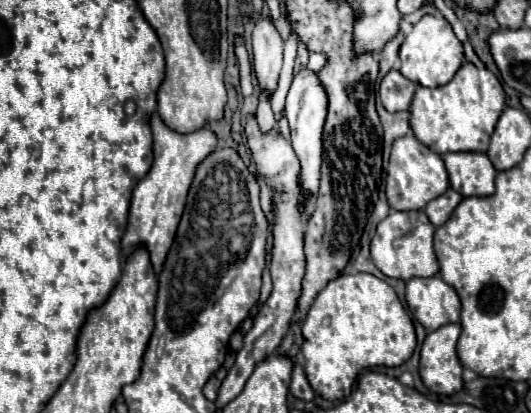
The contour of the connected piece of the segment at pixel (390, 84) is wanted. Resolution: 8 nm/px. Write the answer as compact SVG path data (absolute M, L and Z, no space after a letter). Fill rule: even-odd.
M390 70L380 82L380 100L390 112L408 110L414 90L416 90L414 82L404 78L398 70Z

